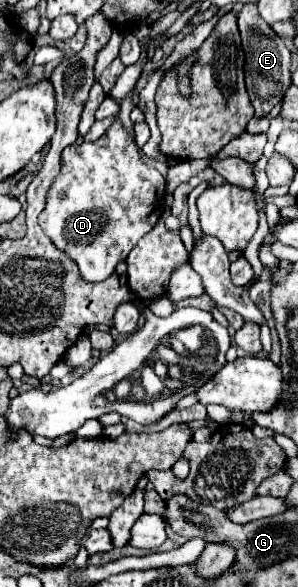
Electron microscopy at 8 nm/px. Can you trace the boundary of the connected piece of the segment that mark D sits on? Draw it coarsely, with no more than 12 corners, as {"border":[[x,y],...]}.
{"border":[[120,114],[62,152],[40,226],[100,282],[154,228],[166,180]]}

